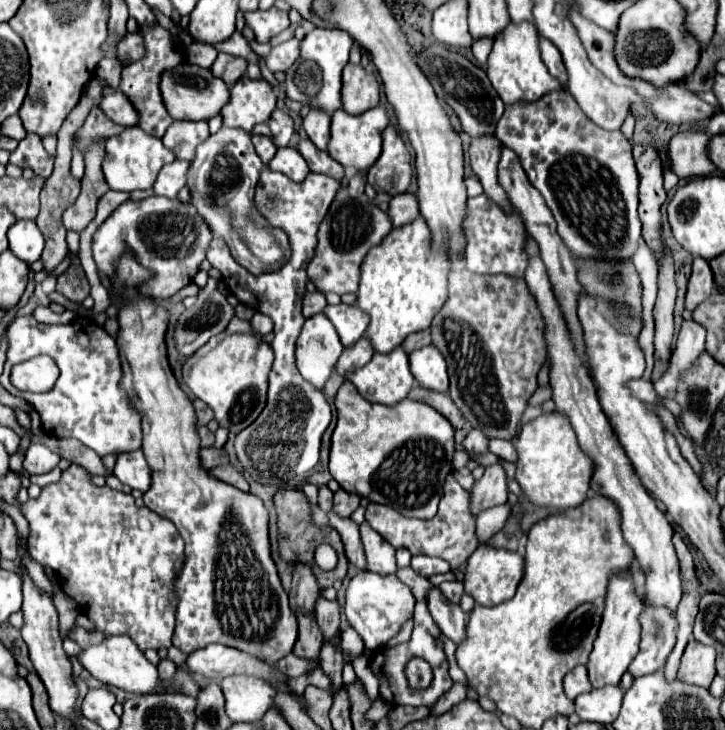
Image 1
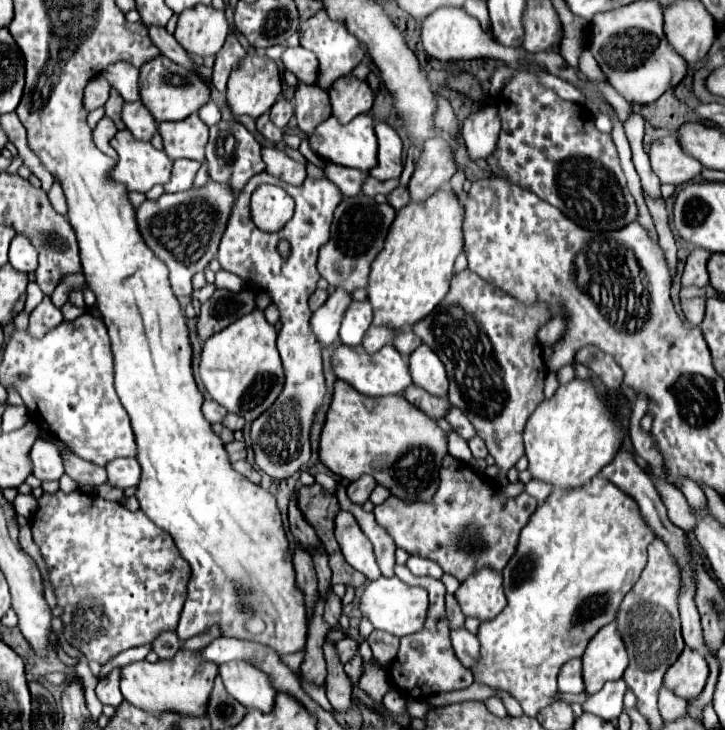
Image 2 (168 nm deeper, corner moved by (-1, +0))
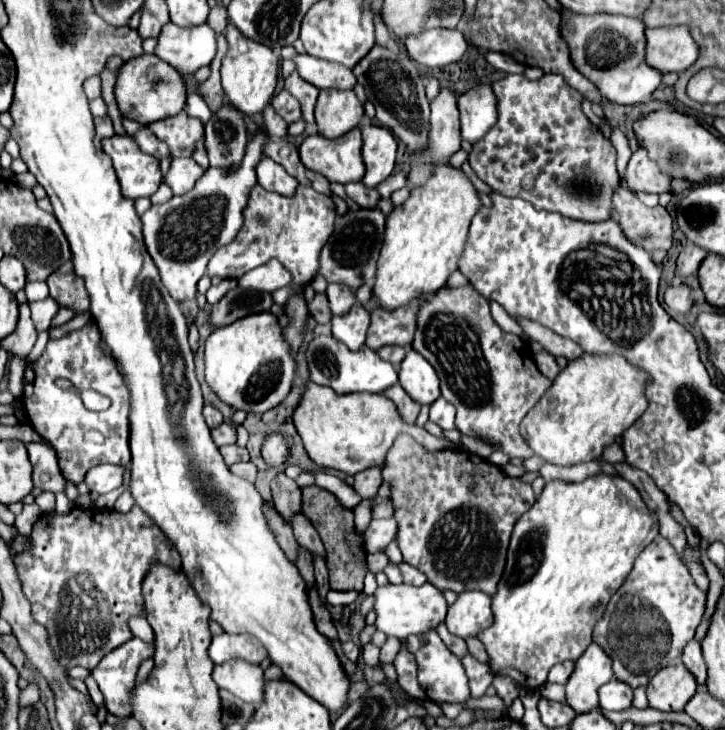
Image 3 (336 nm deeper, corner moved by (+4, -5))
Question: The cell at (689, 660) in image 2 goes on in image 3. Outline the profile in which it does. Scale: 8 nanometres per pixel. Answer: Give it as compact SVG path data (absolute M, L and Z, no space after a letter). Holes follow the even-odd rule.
M679 662L661 668L647 684L649 706L661 712L679 712L697 692L693 674Z

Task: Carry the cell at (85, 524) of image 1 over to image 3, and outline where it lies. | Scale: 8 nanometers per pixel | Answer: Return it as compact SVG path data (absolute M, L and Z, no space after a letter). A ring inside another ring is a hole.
M133 506L127 514L97 508L73 508L67 514L41 514L31 532L29 552L17 556L15 564L23 594L31 602L31 616L35 622L45 626L53 656L65 670L71 670L73 666L93 670L105 654L133 638L127 620L137 614L145 616L141 582L153 560L175 568L181 566L181 556L173 542L163 536L163 530L139 506ZM73 580L77 582L75 592L69 588Z

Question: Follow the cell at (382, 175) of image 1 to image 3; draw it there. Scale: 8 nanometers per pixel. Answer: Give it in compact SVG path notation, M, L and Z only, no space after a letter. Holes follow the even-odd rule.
M363 124L361 136L363 136L361 156L365 164L363 184L377 186L393 172L397 140L393 132L389 132L383 126L375 126L375 124Z

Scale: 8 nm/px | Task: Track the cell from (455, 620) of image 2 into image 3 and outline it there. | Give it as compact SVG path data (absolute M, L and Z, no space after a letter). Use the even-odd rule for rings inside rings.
M441 624L441 626L437 628L437 634L441 636L441 640L445 642L445 646L447 646L457 658L467 656L467 644L465 644L465 640L461 640L459 636L453 636L453 634L445 628L445 624Z

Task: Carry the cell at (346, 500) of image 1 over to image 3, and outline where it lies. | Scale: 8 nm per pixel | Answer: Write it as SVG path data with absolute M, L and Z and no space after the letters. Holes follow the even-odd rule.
M371 466L355 476L353 488L361 494L361 498L373 498L381 486L381 470L379 466Z

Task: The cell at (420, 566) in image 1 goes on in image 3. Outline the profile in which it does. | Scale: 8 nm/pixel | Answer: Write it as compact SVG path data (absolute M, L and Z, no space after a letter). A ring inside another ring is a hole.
M401 562L401 564L399 564L399 568L401 568L401 576L403 576L403 582L405 582L405 584L421 586L421 584L425 584L425 582L427 582L427 576L425 576L423 572L419 572L417 568L409 566L407 562Z

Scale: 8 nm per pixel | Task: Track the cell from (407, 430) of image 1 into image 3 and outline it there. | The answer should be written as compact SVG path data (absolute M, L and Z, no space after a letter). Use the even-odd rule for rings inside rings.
M313 382L307 384L307 390L293 410L293 424L303 440L309 458L319 468L341 470L349 476L355 476L363 468L383 464L393 440L403 432L411 434L429 450L443 450L445 444L451 444L445 438L431 436L425 428L405 424L401 416L397 416L397 408L393 408L393 402L383 394L337 394L331 388L317 386Z

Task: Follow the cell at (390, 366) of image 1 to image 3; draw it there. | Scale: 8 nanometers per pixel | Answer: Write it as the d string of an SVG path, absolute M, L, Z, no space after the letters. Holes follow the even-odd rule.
M315 336L305 348L305 360L309 366L309 380L321 386L329 386L339 394L383 392L385 388L399 382L397 370L389 362L381 360L371 348L361 346L357 352L351 352L333 336Z

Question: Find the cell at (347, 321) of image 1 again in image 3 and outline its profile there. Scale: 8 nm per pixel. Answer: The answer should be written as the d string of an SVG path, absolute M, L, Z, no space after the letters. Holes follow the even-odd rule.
M355 304L347 314L333 316L333 336L343 342L349 350L359 350L365 342L365 334L369 328L369 312Z

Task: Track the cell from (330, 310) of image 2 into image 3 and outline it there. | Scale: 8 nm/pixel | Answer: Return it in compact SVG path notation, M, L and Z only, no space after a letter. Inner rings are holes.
M329 284L327 298L329 298L333 314L347 314L351 310L351 306L357 302L353 290L347 288L345 284Z

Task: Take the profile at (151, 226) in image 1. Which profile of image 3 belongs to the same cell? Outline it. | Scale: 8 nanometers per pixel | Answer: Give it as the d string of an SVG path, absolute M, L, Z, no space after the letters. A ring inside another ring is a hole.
M263 122L257 126L257 132L251 134L243 160L235 170L207 168L205 174L197 180L195 188L183 196L173 196L169 202L151 206L141 216L143 222L143 240L149 256L153 258L163 286L169 294L183 302L191 300L197 294L197 282L205 274L209 258L215 254L219 246L229 244L243 226L243 208L247 206L247 198L251 188L257 184L255 166L265 156L263 148L269 140L269 134ZM209 232L209 244L207 244Z

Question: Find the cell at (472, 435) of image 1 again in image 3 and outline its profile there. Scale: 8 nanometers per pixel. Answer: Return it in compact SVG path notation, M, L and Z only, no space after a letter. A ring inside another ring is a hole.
M443 398L435 400L431 404L429 420L435 422L437 426L441 426L443 430L453 430L455 428L455 408L453 408L453 404L445 402Z

